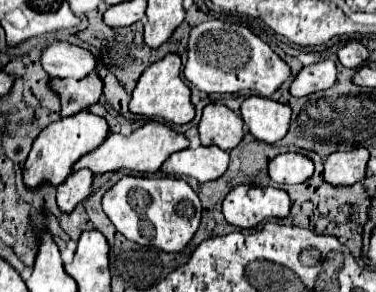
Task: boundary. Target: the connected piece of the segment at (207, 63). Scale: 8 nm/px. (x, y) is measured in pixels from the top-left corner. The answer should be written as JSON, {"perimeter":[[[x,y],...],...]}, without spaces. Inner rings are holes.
{"perimeter":[[[210,20],[196,24],[188,38],[188,62],[184,64],[184,78],[206,94],[232,94],[252,90],[262,96],[272,96],[274,90],[290,76],[290,68],[280,60],[266,42],[240,24],[224,24]]]}

